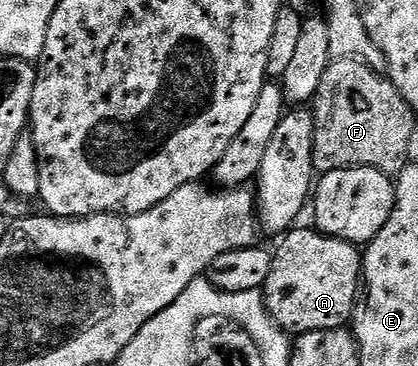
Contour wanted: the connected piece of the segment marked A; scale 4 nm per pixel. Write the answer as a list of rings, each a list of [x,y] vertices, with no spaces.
[[[295,228],[279,241],[283,242],[273,251],[272,272],[264,287],[266,311],[290,336],[343,329],[354,317],[363,285],[363,251],[353,242],[309,229]]]

